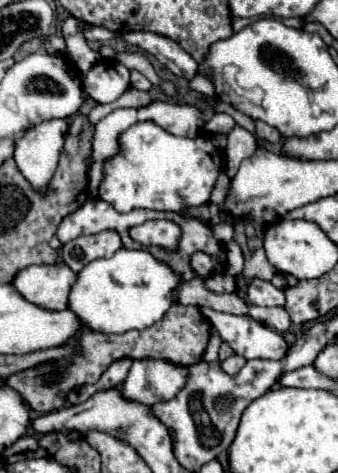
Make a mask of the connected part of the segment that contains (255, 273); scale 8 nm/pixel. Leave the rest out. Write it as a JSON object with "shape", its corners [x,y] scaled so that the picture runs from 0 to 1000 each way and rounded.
{"shape":[[[766,526],[766,531],[749,535],[749,543],[743,543],[737,552],[725,552],[719,573],[695,586],[695,594],[701,594],[701,611],[725,611],[749,586],[802,594],[802,586],[808,586],[814,577],[820,577],[820,573],[796,560],[796,552],[790,552],[790,543],[784,543],[784,531]]]}

